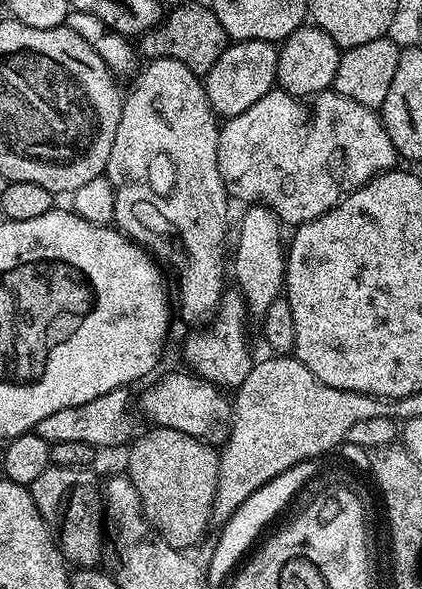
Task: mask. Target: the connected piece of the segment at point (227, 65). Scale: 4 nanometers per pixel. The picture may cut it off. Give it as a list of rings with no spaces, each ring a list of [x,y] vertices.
[[[241,40],[228,43],[227,49],[221,54],[221,58],[217,58],[217,62],[213,62],[213,70],[209,70],[205,77],[209,106],[214,110],[216,117],[230,118],[236,116],[249,110],[249,106],[253,106],[253,102],[265,98],[265,94],[269,94],[271,89],[276,87],[275,75],[277,74],[278,57],[278,47],[269,40]]]

